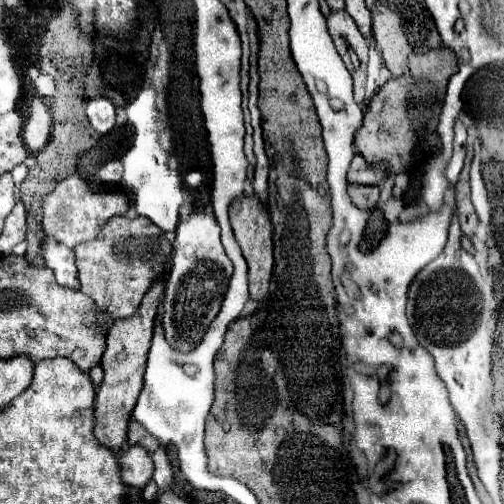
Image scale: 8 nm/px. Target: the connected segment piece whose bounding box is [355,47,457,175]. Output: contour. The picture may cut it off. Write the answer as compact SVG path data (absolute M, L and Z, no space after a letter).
M441 47L425 55L411 55L409 67L421 67L421 77L407 75L403 79L387 81L387 85L373 95L369 111L363 119L363 127L355 135L355 149L367 159L369 165L385 165L389 175L403 173L411 167L413 149L419 143L417 131L437 127L437 121L431 119L431 109L437 109L437 113L441 111L447 81L451 75L457 73L457 59L453 51Z

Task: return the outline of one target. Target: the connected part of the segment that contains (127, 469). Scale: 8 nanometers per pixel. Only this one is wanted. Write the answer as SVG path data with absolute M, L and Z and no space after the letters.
M129 445L117 455L121 479L125 485L145 487L153 475L153 461L141 445Z

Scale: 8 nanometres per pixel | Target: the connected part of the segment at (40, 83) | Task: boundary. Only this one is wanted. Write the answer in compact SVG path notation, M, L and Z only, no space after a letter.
M49 75L37 77L37 81L35 81L35 91L37 91L41 97L51 97L51 95L55 93L55 79L49 77Z

